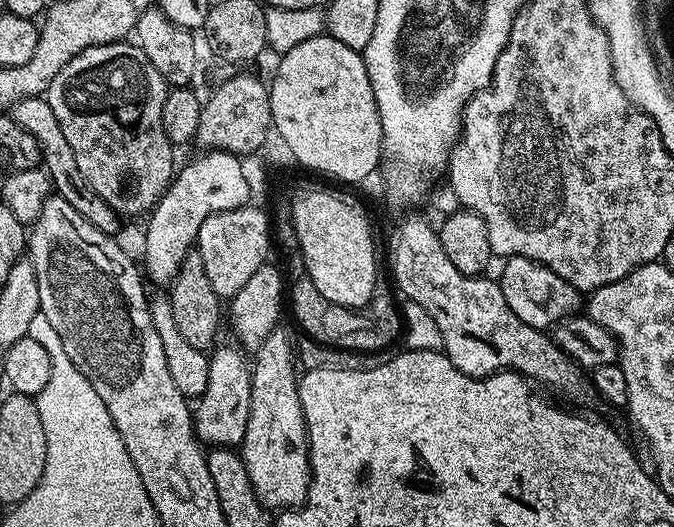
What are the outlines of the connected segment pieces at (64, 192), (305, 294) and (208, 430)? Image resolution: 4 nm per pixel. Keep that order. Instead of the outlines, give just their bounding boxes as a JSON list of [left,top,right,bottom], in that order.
[[10,96,121,234],[290,278,402,352],[194,343,252,448]]

